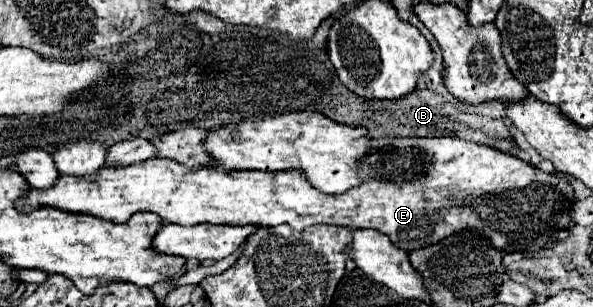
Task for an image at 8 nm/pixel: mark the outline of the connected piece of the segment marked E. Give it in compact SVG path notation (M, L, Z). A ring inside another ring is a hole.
M442 136L442 138L394 138L388 146L376 150L376 152L370 152L366 154L360 162L358 162L358 174L360 174L360 180L362 184L344 192L344 194L324 194L324 192L318 192L314 190L314 186L306 180L306 176L300 172L300 170L284 170L284 172L260 172L260 170L232 170L232 172L224 172L220 170L218 166L202 166L202 168L190 168L190 170L184 170L182 164L178 164L176 160L162 160L162 158L150 158L150 160L144 160L144 162L138 162L138 164L132 164L132 166L126 166L126 168L112 168L108 164L104 164L100 168L100 172L94 176L94 178L74 178L74 176L62 176L60 182L56 182L56 186L52 186L52 190L36 190L36 188L30 188L28 192L28 198L22 198L18 202L18 210L26 208L26 206L52 206L52 208L60 208L60 210L68 210L68 212L82 212L82 214L92 214L92 216L98 216L98 218L106 218L106 220L112 220L112 222L126 222L134 212L154 212L158 214L164 222L174 222L174 224L182 224L182 226L192 226L192 224L202 224L202 222L208 222L208 224L234 224L234 226L244 226L244 224L256 224L256 226L278 226L278 224L288 224L290 228L294 230L304 230L308 226L314 226L314 224L334 224L334 226L346 226L346 228L374 228L382 234L386 234L390 238L390 242L406 252L412 252L412 250L418 250L418 248L426 248L426 246L432 246L436 242L442 242L454 234L460 234L464 230L474 230L478 234L482 234L492 248L496 250L502 250L506 254L512 254L512 252L520 252L524 256L542 256L544 250L550 250L552 242L556 240L556 232L568 232L572 228L572 206L574 206L574 188L570 184L570 180L566 180L564 176L558 176L558 174L546 174L542 172L540 168L516 158L516 156L510 156L510 154L504 154L504 152L498 152L498 150L492 150L490 146L482 146L482 144L474 144L474 142L468 142L468 140L462 140L462 138L452 138L452 136Z

